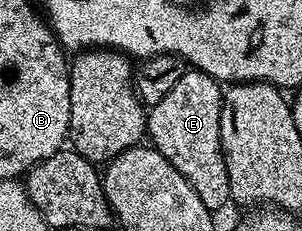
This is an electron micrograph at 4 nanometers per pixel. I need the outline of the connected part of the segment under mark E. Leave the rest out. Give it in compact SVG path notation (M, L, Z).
M193 69L183 70L181 77L176 81L169 93L156 101L154 107L149 108L146 116L146 130L149 142L157 149L170 164L196 189L196 197L204 201L204 205L212 213L218 213L225 203L231 202L230 178L226 168L226 158L222 152L220 141L220 109L222 108L222 92L218 80L213 79L208 73Z

